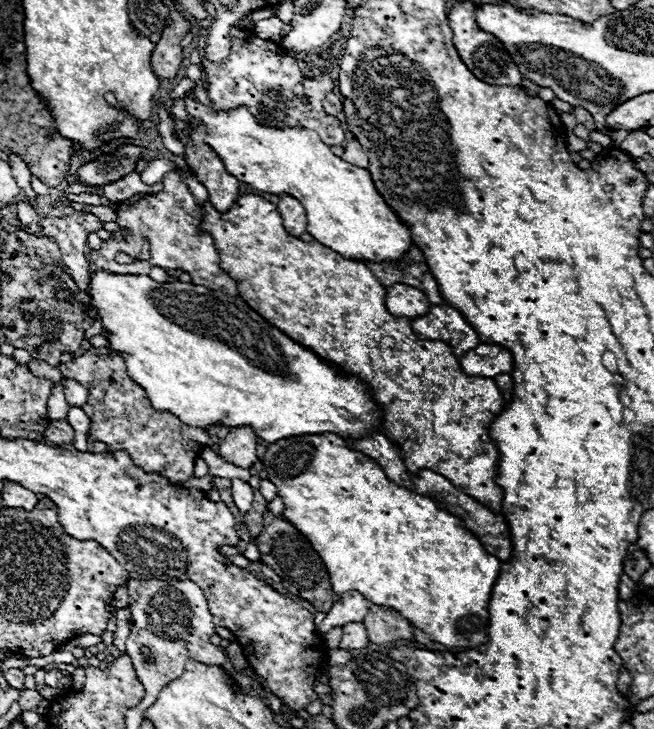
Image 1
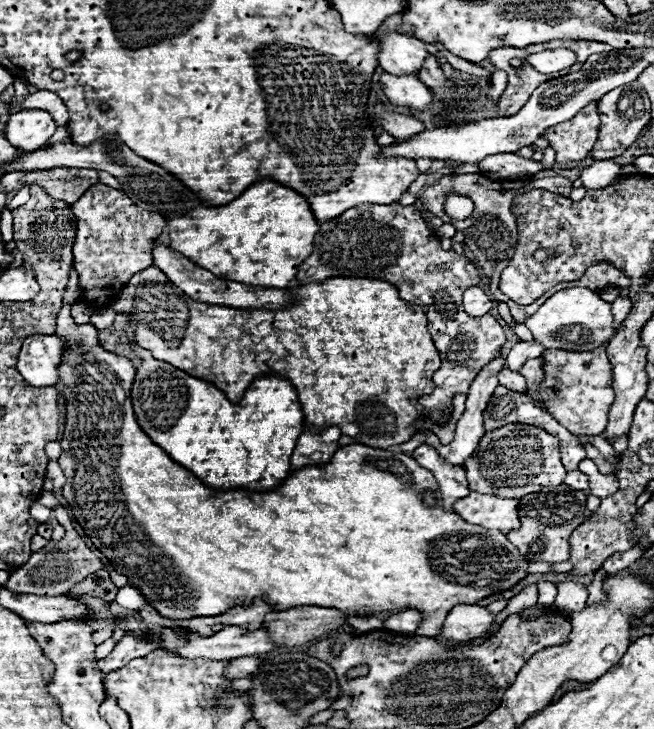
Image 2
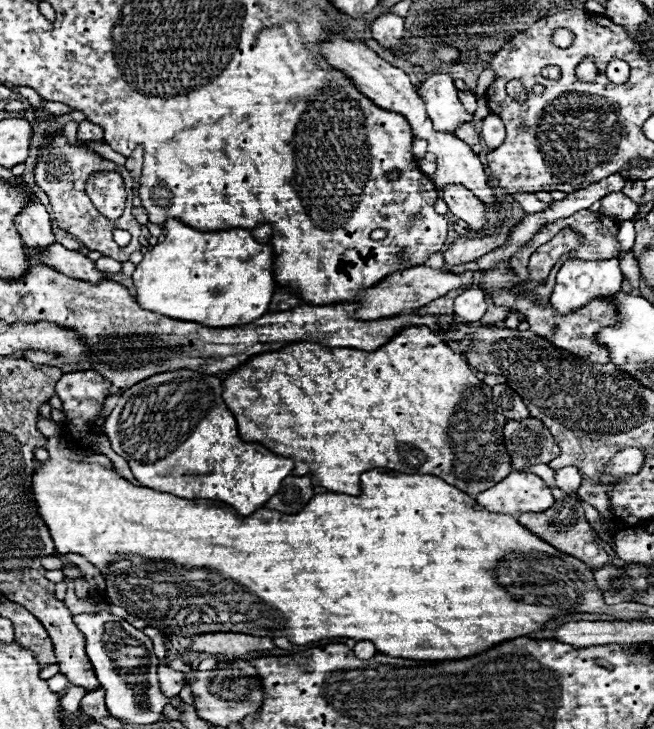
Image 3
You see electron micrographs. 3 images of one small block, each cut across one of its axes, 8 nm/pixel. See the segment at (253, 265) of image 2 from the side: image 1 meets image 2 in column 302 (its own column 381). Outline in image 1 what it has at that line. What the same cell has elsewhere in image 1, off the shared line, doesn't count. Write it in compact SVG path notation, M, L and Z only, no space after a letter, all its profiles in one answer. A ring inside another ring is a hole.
M192 92L184 94L186 112L200 120L206 126L206 142L220 154L228 172L236 176L240 182L246 182L254 190L268 192L268 194L290 194L300 200L308 216L308 232L314 236L316 242L322 246L340 252L344 258L352 260L398 260L408 244L412 244L408 226L404 226L398 216L388 208L384 198L376 192L370 172L366 168L352 166L344 162L340 156L332 154L330 146L326 146L314 130L308 128L272 128L262 124L246 106L238 106L230 112L220 112L210 106L204 106L196 100Z

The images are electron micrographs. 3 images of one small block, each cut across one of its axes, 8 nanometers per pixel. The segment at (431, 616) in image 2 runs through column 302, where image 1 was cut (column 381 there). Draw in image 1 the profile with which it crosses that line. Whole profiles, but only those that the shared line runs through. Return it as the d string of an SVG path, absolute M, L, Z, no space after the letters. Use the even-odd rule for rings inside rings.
M324 432L324 434L302 434L302 436L290 436L290 438L282 438L274 444L270 444L266 448L266 454L262 456L264 462L264 472L268 476L270 482L276 484L278 488L278 496L284 500L284 518L292 520L292 524L296 524L296 528L300 528L300 532L304 532L304 536L310 540L312 548L320 554L320 558L324 560L324 566L330 574L330 584L332 590L336 594L340 592L348 592L348 590L358 590L366 600L370 600L372 604L384 604L388 608L396 608L396 612L400 612L400 616L404 616L410 624L418 626L420 630L426 632L426 636L434 642L440 642L444 646L464 646L464 648L478 648L480 644L488 642L488 600L492 594L492 586L498 578L500 572L500 560L494 558L492 554L488 554L484 550L484 546L480 544L480 540L468 532L460 518L452 516L450 512L438 508L432 498L428 496L420 496L416 492L410 492L406 488L400 488L398 484L394 484L392 480L388 480L386 472L368 456L362 456L356 450L350 450L346 446L346 442L332 434L332 432Z

